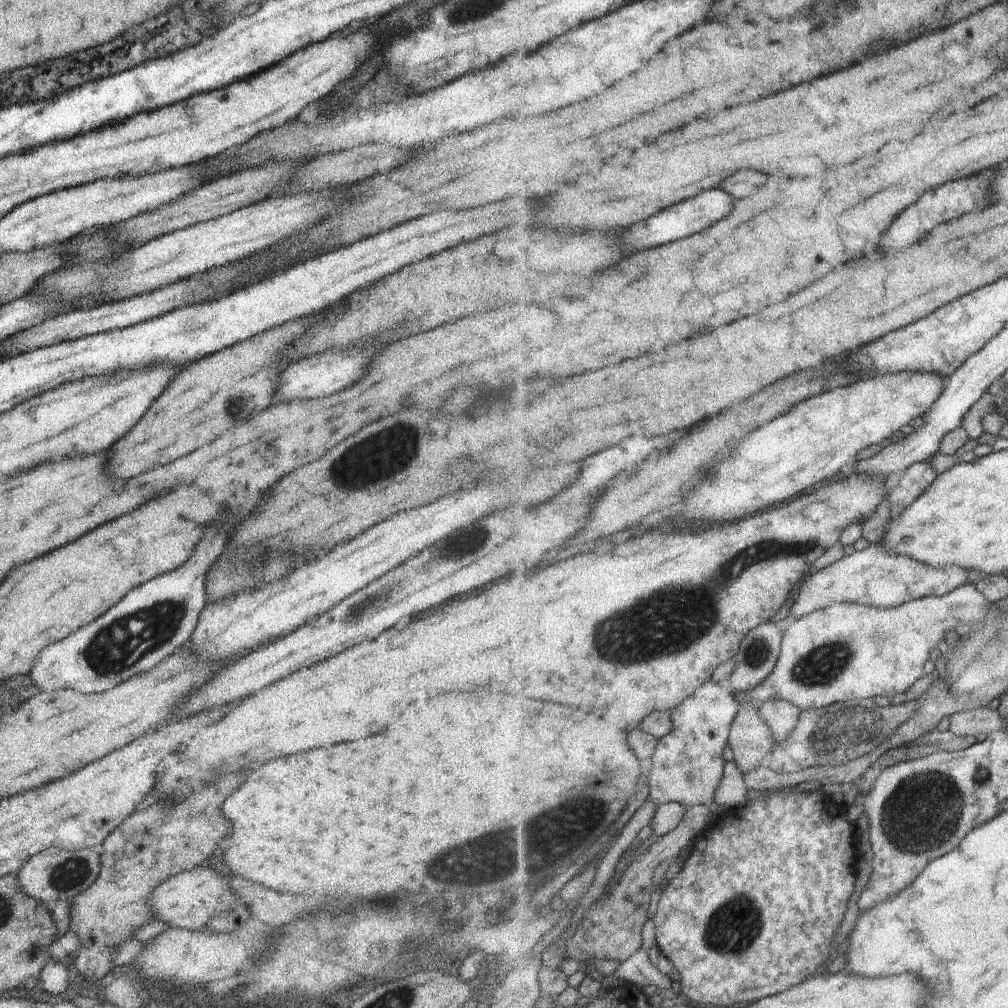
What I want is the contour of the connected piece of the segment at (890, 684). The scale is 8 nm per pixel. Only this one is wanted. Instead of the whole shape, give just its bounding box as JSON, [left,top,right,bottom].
[736,582,993,711]

